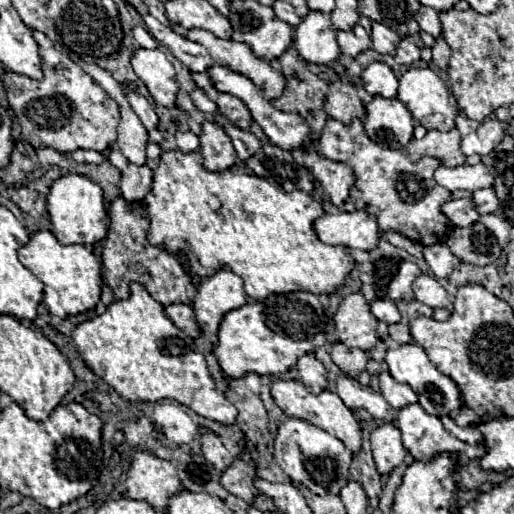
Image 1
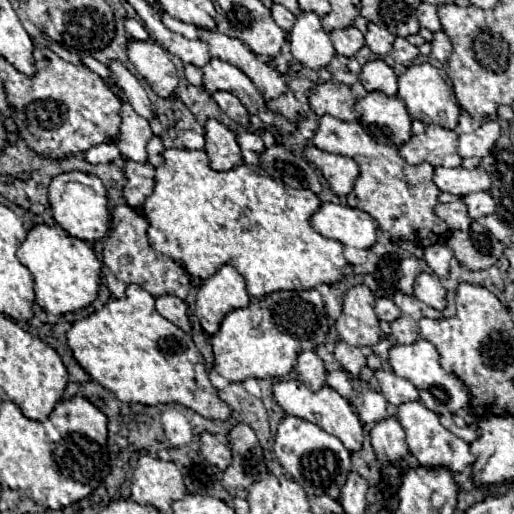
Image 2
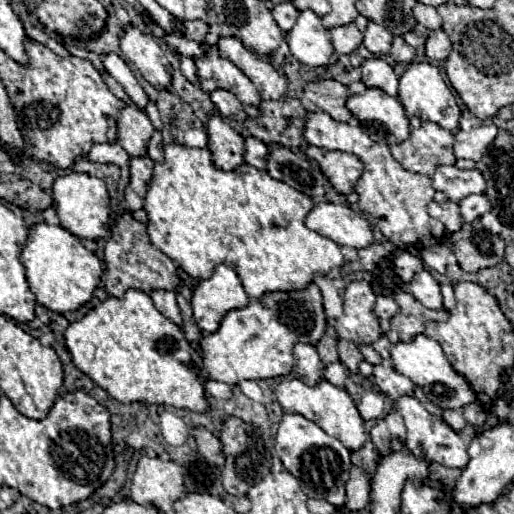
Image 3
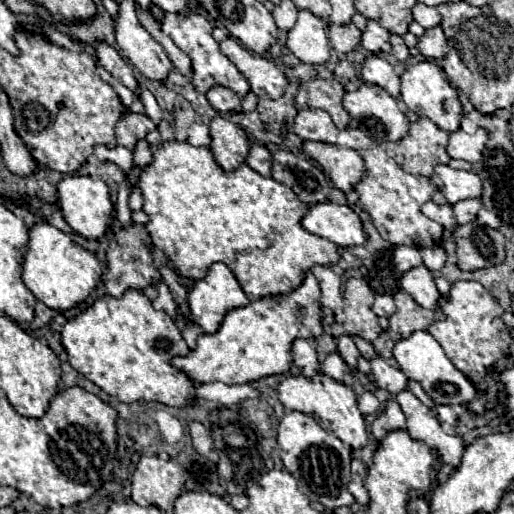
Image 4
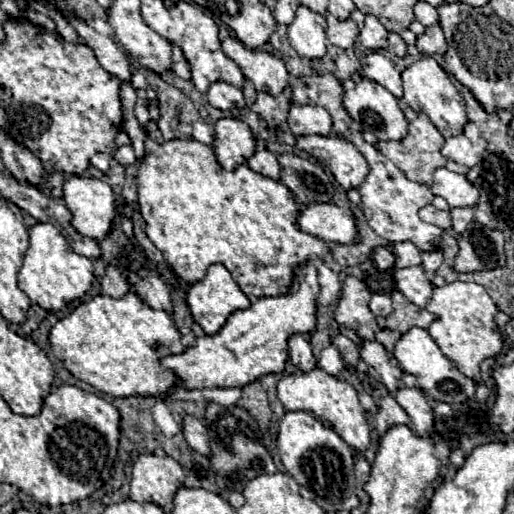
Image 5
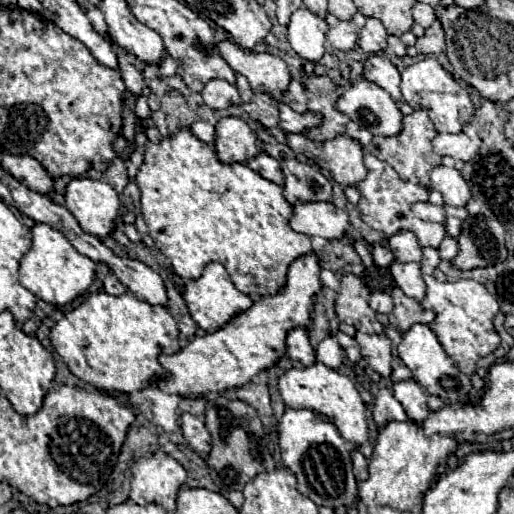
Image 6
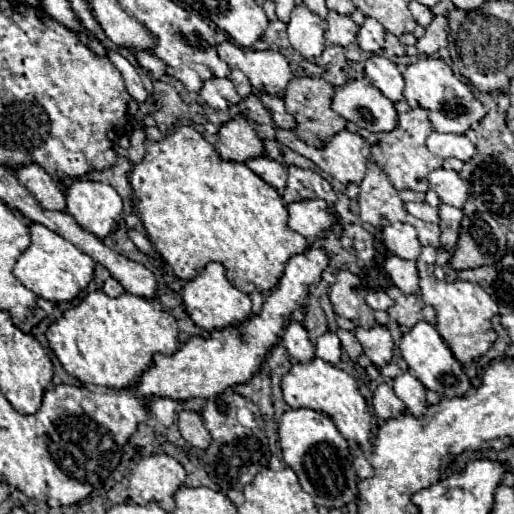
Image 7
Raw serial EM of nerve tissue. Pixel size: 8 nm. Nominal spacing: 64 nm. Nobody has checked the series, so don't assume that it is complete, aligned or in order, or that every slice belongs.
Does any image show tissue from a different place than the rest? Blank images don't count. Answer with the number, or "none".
none

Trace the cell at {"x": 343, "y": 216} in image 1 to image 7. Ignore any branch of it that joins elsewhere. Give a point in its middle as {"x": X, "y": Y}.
{"x": 309, "y": 217}

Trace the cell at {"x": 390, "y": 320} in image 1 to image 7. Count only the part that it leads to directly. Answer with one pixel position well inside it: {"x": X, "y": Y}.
{"x": 377, "y": 300}

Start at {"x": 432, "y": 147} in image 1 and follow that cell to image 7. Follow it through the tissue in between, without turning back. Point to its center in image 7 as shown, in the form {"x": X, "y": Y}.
{"x": 402, "y": 155}

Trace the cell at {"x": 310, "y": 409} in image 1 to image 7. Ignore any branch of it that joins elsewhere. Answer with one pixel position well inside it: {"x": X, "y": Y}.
{"x": 318, "y": 386}

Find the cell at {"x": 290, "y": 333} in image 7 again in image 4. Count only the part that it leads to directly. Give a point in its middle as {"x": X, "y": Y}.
{"x": 305, "y": 356}

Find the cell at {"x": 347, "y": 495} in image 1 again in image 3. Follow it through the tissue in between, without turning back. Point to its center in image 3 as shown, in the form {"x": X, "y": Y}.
{"x": 358, "y": 489}

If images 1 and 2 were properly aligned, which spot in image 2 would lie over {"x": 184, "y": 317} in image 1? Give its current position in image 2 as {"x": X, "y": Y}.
{"x": 187, "y": 316}

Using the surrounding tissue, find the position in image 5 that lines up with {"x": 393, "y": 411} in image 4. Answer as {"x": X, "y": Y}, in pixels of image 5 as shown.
{"x": 395, "y": 413}

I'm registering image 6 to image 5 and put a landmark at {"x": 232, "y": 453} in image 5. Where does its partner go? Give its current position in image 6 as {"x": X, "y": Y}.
{"x": 233, "y": 453}

